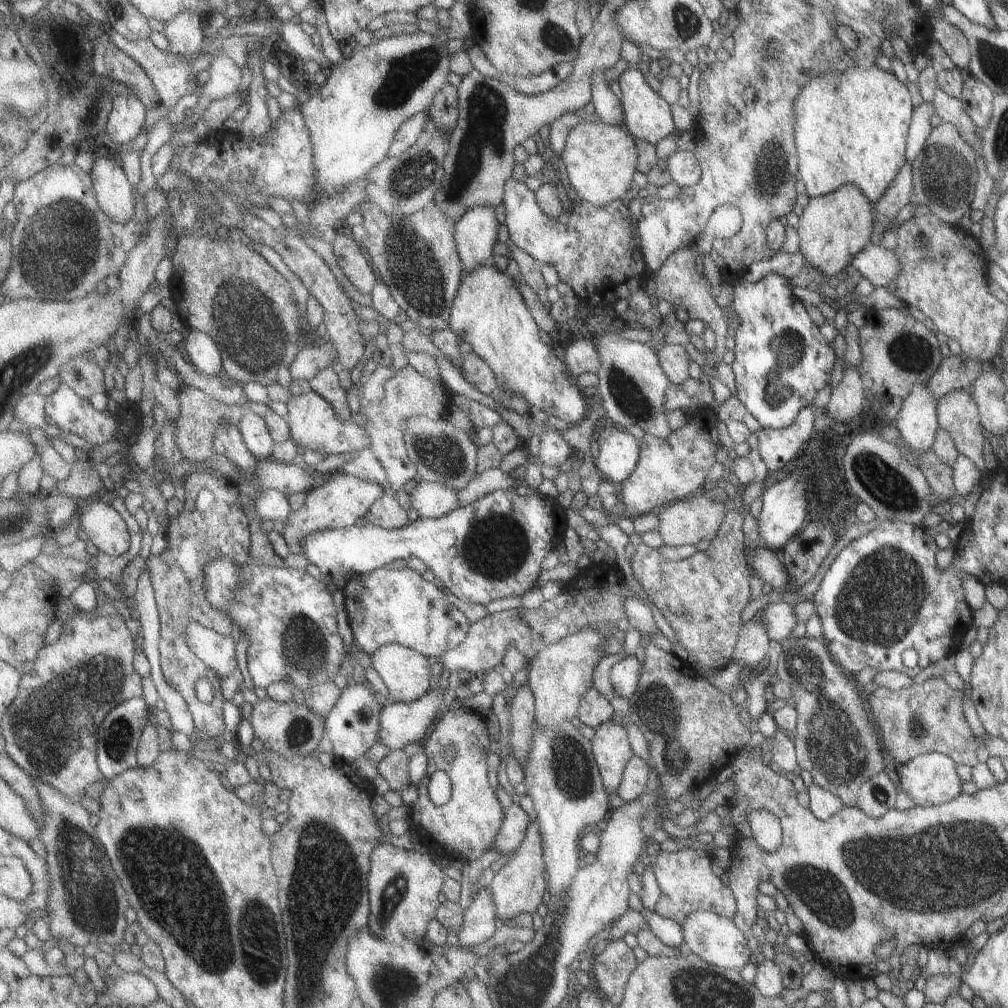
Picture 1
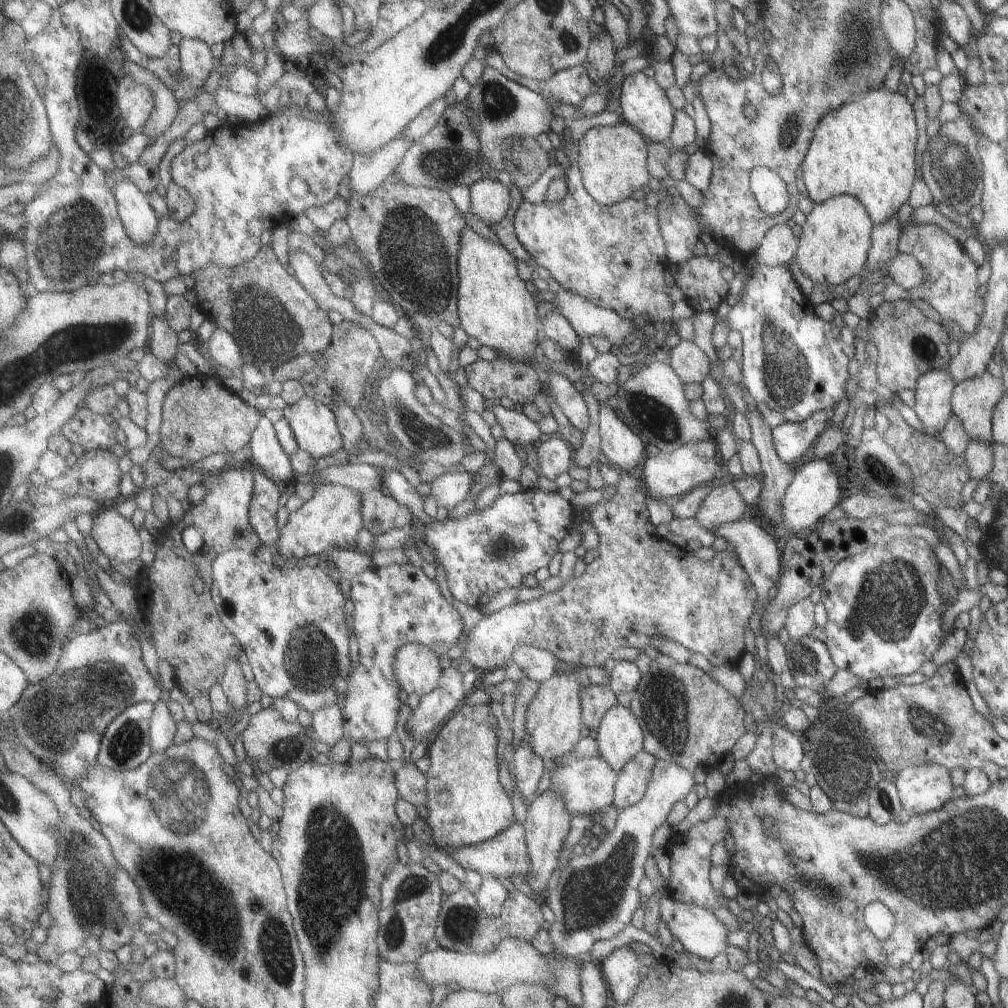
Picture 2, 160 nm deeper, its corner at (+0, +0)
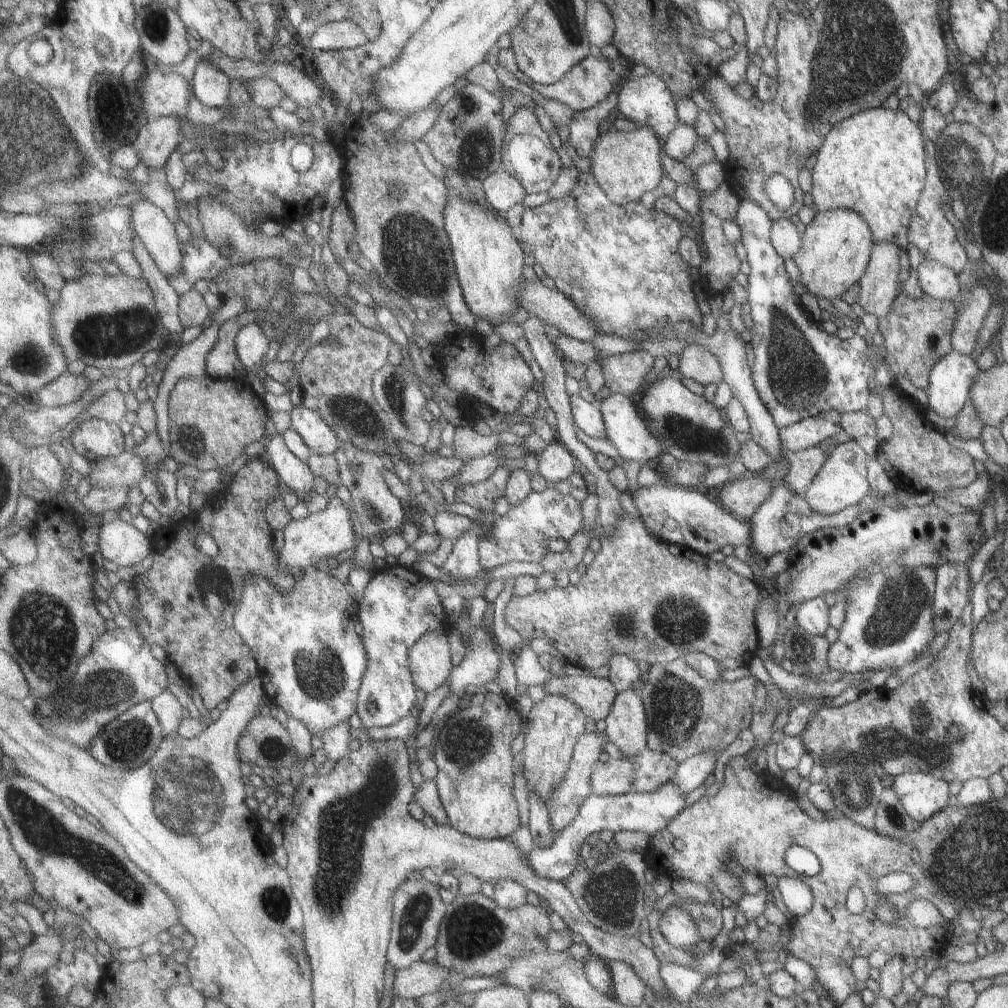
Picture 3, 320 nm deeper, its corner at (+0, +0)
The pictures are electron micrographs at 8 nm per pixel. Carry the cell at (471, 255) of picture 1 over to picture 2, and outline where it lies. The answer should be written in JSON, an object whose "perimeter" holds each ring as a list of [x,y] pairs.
{"perimeter":[[[482,179],[470,187],[470,211],[489,227],[504,220],[511,200],[511,190],[496,179]]]}

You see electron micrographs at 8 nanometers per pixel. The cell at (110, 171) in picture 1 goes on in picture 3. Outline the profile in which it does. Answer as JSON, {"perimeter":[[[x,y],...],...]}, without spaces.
{"perimeter":[[[141,198],[130,206],[132,230],[145,244],[165,276],[176,275],[184,267],[181,240],[171,219],[151,201]]]}

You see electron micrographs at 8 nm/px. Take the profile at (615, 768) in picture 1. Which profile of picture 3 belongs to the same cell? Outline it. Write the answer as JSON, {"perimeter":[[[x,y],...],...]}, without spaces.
{"perimeter":[[[631,688],[620,692],[616,703],[613,705],[609,716],[604,720],[606,723],[605,732],[609,741],[615,744],[623,754],[623,758],[631,760],[648,746],[648,712],[644,700],[641,698],[637,688]]]}

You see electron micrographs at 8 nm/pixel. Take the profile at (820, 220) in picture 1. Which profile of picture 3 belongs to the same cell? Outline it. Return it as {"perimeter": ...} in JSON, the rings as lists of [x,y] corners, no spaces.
{"perimeter":[[[849,209],[816,211],[800,236],[799,250],[789,258],[799,271],[798,282],[816,298],[829,301],[836,296],[840,297],[863,274],[874,243],[871,235],[859,213]]]}

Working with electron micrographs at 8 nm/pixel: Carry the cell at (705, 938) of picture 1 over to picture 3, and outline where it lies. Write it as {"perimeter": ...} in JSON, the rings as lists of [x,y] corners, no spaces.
{"perimeter":[[[671,905],[663,912],[660,931],[676,947],[688,948],[701,940],[692,913],[677,905]]]}

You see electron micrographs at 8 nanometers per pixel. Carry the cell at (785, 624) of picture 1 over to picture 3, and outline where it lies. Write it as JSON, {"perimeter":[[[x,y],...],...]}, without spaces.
{"perimeter":[[[823,596],[813,597],[799,604],[795,612],[794,622],[809,634],[823,635],[827,626],[830,626],[828,607],[823,601]]]}

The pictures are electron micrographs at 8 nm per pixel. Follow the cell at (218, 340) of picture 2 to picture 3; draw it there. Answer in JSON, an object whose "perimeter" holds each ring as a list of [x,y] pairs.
{"perimeter":[[[255,323],[247,324],[241,328],[241,332],[237,332],[235,340],[237,356],[240,356],[241,364],[244,364],[250,372],[253,366],[257,366],[267,356],[271,346],[269,336],[263,332],[264,328]]]}

